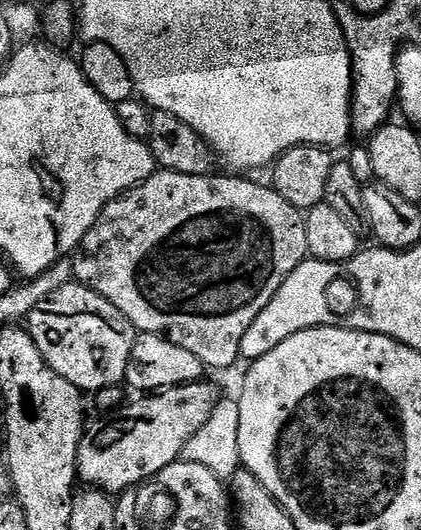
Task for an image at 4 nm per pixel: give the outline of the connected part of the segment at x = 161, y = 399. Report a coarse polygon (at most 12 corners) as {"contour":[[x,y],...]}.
{"contour":[[205,383],[86,427],[80,483],[120,494],[176,464],[219,403]]}

